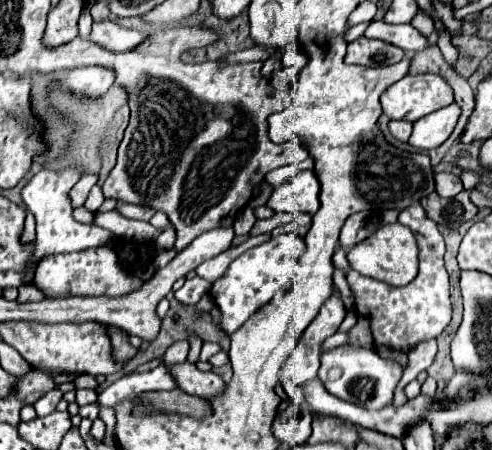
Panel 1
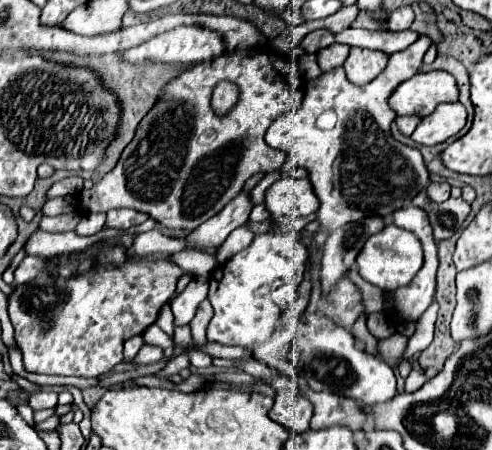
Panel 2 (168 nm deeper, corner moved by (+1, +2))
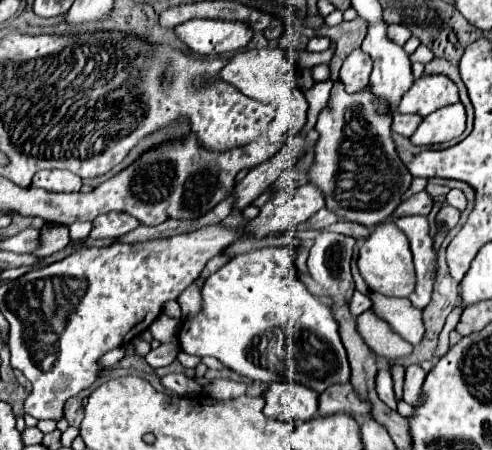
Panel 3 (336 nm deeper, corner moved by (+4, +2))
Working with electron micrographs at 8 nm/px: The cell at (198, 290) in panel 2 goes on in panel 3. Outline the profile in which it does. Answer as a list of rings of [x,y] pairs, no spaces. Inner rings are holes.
[[[160,314],[160,318],[156,318],[156,322],[152,322],[152,326],[148,328],[148,332],[152,334],[154,340],[158,342],[172,342],[176,338],[176,330],[178,330],[178,320],[174,318],[168,318],[166,314]]]

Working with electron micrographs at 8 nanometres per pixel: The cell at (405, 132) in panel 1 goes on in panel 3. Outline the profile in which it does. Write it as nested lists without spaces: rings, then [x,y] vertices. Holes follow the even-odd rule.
[[[396,112],[392,116],[392,130],[398,132],[398,134],[402,134],[402,136],[406,136],[406,138],[410,138],[416,132],[416,128],[418,128],[420,122],[422,122],[422,116],[410,116],[410,114]]]

